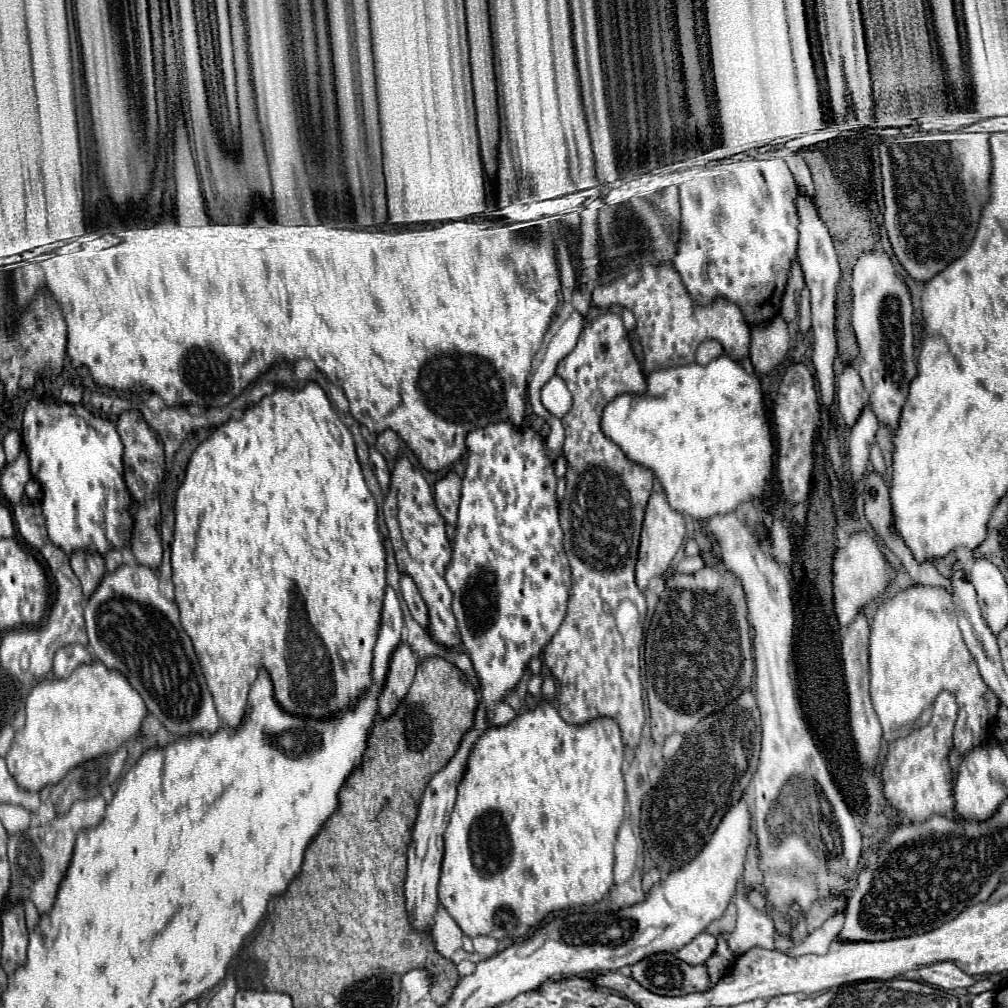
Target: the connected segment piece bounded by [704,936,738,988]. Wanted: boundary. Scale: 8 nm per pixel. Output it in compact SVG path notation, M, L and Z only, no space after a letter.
M718 936L718 944L716 944L716 950L714 954L704 962L706 970L708 970L708 976L710 976L710 988L716 986L716 982L726 974L730 972L730 968L734 966L736 962L736 954L728 948L724 936Z

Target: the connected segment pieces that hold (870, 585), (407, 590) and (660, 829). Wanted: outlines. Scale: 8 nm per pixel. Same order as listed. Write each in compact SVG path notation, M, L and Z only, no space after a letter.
M868 532L852 534L846 548L840 548L834 554L834 562L832 562L834 612L836 612L836 618L838 618L840 626L846 628L854 620L854 614L858 614L858 606L864 606L870 600L878 598L886 590L892 576L894 576L894 572L890 568L890 564L884 560L884 556L878 550L872 536Z
M402 574L402 576L400 576L400 586L402 586L402 598L404 598L404 602L408 604L408 608L410 608L412 616L414 616L414 620L416 620L420 626L428 628L428 622L430 622L428 606L426 606L426 602L422 600L422 596L418 594L416 584L412 582L410 576Z
M744 690L724 710L714 712L702 722L698 722L698 726L684 738L676 756L666 764L662 778L658 780L658 784L654 786L654 790L648 794L648 798L642 804L642 818L640 818L646 848L654 864L660 868L664 876L670 870L676 870L678 866L690 862L702 850L702 846L710 840L710 836L718 828L724 814L734 804L738 804L738 800L744 796L758 766L760 732L762 732L760 712L758 712L754 694L750 690Z

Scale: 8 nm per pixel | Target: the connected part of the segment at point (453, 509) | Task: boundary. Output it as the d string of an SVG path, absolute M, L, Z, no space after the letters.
M450 472L442 480L436 482L434 486L434 496L436 496L436 506L444 520L450 526L456 526L458 520L458 506L460 506L460 490L462 490L462 478Z

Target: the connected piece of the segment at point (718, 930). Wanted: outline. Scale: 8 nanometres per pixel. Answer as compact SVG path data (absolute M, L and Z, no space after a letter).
M730 902L724 916L718 918L716 922L712 922L706 930L714 932L714 934L730 934L734 930L734 926L736 926L736 906L734 906L734 902Z

